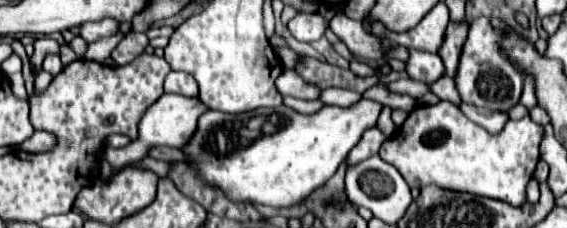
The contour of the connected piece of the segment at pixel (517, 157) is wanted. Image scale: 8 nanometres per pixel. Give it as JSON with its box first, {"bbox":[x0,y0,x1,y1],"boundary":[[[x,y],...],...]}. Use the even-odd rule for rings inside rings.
{"bbox":[380,102,542,206],"boundary":[[[440,102],[436,106],[416,106],[408,114],[400,132],[382,144],[380,158],[396,166],[410,188],[424,188],[424,184],[436,184],[454,192],[468,192],[476,196],[504,200],[512,206],[520,206],[526,202],[526,184],[534,176],[534,168],[540,160],[540,140],[542,128],[534,124],[530,116],[522,120],[508,120],[500,134],[490,134],[486,128],[468,120],[452,102]]]}

